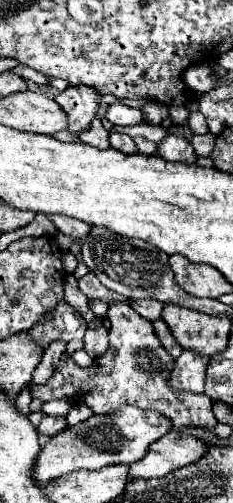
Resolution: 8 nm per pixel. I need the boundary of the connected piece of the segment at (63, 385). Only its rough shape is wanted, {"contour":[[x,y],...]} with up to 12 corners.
{"contour":[[109,305],[109,349],[81,369],[61,357],[41,401],[79,399],[215,429],[207,395],[167,385],[173,359],[153,323]]}

